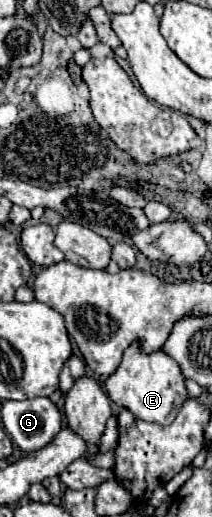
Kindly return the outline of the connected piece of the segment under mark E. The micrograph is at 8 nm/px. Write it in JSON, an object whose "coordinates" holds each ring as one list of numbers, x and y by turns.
{"coordinates":[[135,341,125,349,121,365,113,375,105,379,105,391,117,405,129,409,137,419,159,425,169,425,175,419,181,403,189,397,179,363,167,357,163,349,157,349,155,353,145,353,141,341]]}

